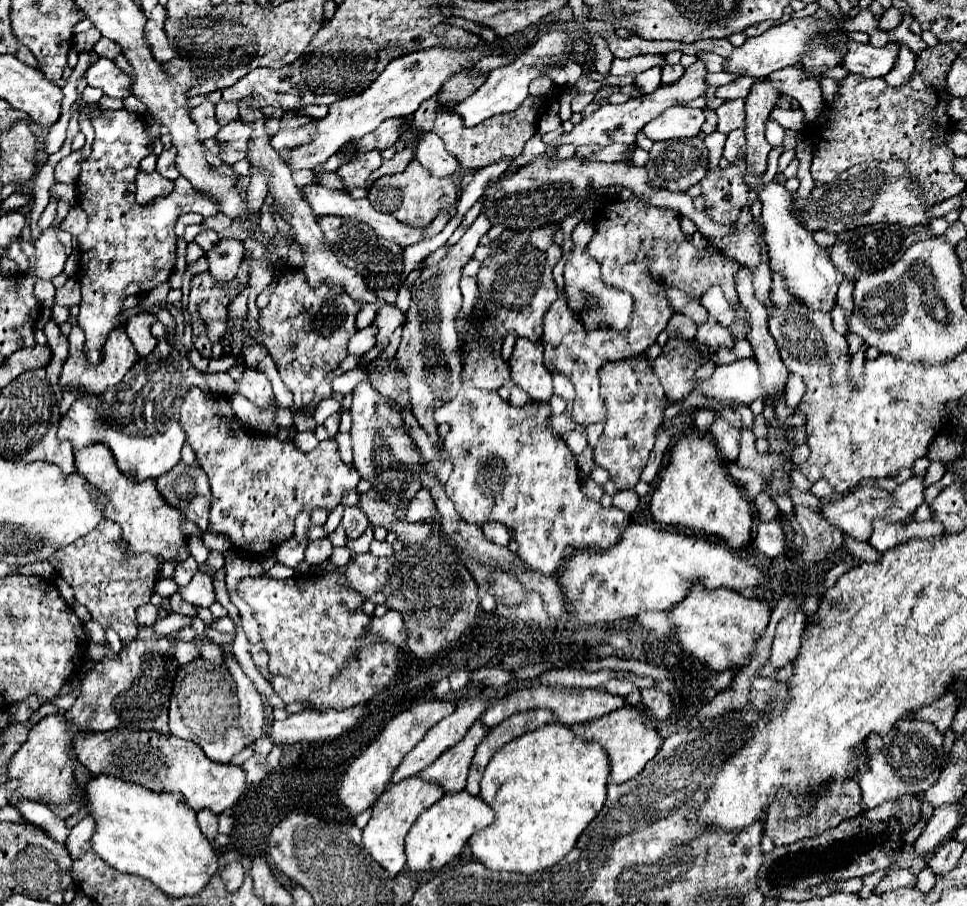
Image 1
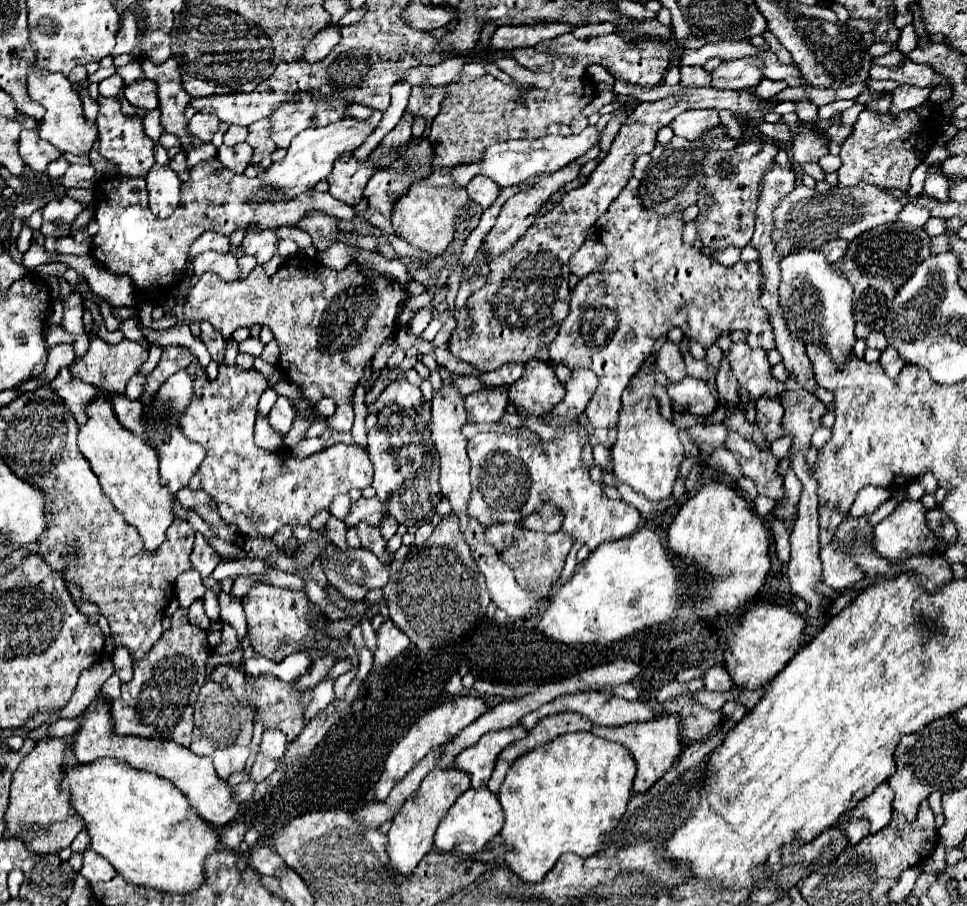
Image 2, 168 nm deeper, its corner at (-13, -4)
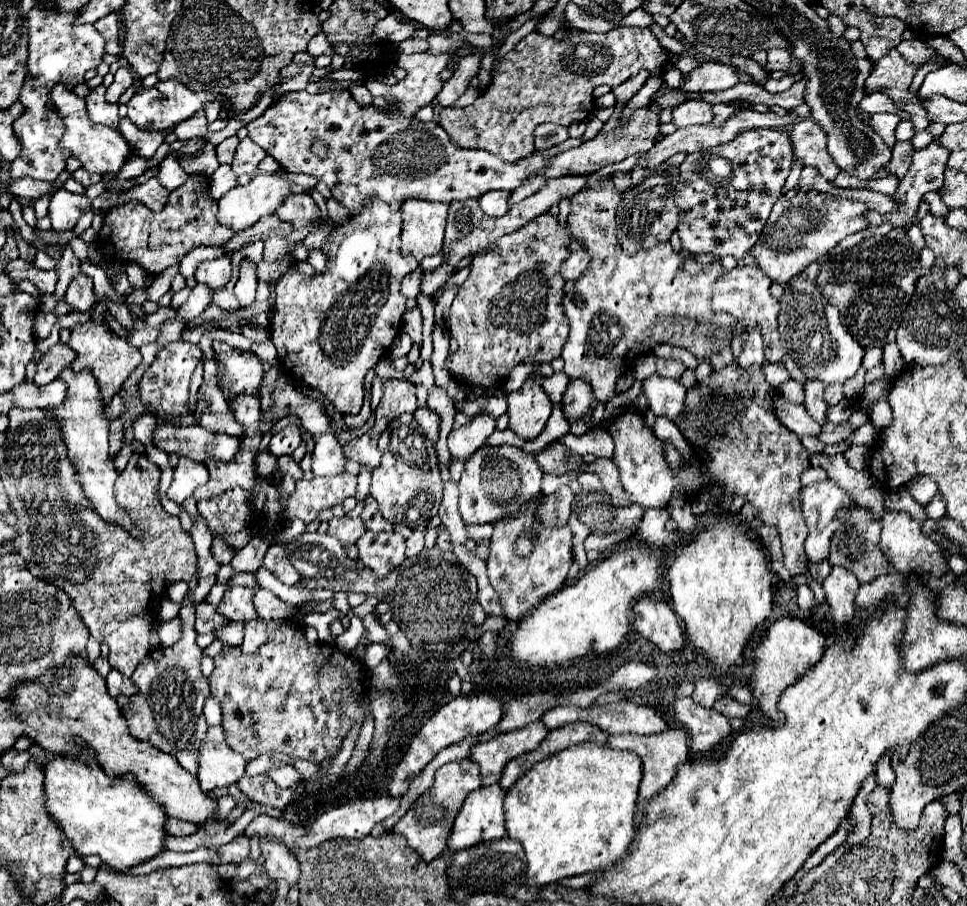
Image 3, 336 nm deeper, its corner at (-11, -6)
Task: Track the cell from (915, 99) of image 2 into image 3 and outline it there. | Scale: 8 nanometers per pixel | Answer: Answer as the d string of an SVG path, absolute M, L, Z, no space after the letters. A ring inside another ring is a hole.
M875 113L869 117L869 123L873 125L873 129L889 147L895 145L895 127L899 121L901 117L897 113Z

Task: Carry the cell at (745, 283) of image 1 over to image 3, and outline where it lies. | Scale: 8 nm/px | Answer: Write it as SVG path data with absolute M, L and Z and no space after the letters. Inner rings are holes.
M825 423L825 425L821 425L817 439L823 443L843 443L843 441L851 439L851 433L853 433L853 429L847 424L831 425L831 423Z

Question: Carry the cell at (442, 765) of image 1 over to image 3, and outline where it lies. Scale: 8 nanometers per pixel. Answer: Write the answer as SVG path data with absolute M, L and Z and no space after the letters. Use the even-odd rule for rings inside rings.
M539 721L527 727L501 733L487 743L477 743L469 751L469 759L479 765L481 785L489 787L499 781L505 763L521 753L537 749L537 745L545 739L549 729L545 729Z

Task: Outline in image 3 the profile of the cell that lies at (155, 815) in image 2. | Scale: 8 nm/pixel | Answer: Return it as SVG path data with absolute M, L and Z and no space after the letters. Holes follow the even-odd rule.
M87 749L79 759L57 757L45 765L47 811L61 825L79 855L99 855L111 869L127 871L151 861L165 849L167 815L163 807L135 781L131 773L109 777L89 757Z

